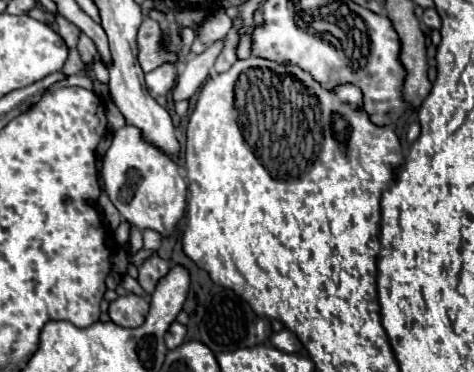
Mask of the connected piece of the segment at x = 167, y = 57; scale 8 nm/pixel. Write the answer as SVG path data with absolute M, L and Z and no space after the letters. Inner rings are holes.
M145 17L139 35L137 35L137 45L139 45L139 63L145 73L157 69L163 63L177 63L181 47L171 43L171 37L163 33L163 27Z

